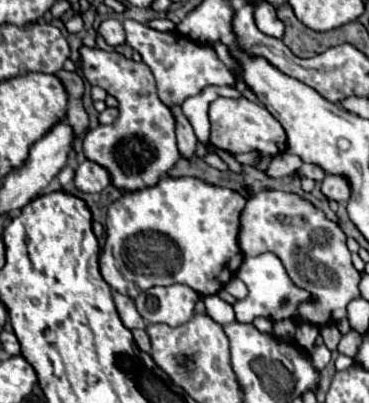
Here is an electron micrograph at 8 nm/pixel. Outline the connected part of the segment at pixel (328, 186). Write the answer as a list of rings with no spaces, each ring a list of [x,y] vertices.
[[[326,175],[322,181],[322,193],[332,201],[348,201],[350,181],[344,175]]]

